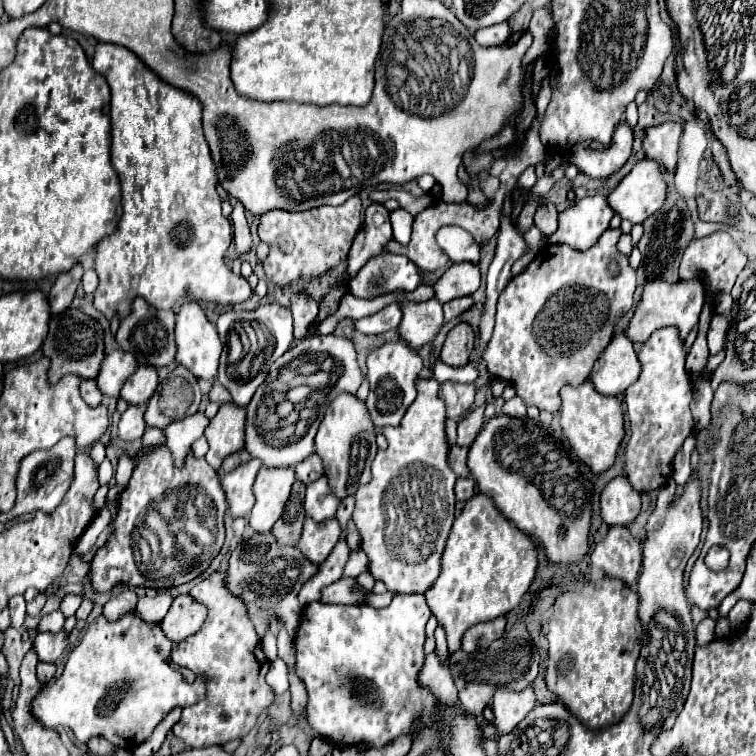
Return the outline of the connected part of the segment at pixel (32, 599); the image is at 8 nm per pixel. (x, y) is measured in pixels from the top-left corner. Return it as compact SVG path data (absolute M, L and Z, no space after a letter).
M29 587L25 591L25 599L27 599L27 613L29 615L39 615L43 605L45 605L45 601L47 601L47 593L41 593L41 591Z

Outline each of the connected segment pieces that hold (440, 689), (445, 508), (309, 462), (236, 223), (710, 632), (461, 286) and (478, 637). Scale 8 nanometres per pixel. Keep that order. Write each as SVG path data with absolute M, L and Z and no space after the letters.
M431 653L425 657L425 663L417 675L419 685L427 687L439 701L443 707L457 707L459 699L457 699L457 689L453 685L453 677L449 675L447 665L441 665L437 655Z
M417 379L417 397L415 401L411 403L409 411L405 413L401 425L397 427L385 427L381 429L381 433L387 437L389 441L389 447L385 451L377 451L375 455L375 461L371 465L371 471L373 471L373 481L369 485L363 485L357 489L355 493L355 511L353 511L353 521L359 529L359 535L361 535L361 549L367 553L369 557L369 571L371 575L377 579L377 581L383 581L387 585L389 591L393 593L425 593L433 583L435 579L439 577L441 573L441 553L443 553L443 547L445 547L445 541L449 537L449 531L451 531L451 525L453 525L453 519L455 519L455 493L453 493L453 485L455 485L455 479L457 475L451 471L449 463L447 463L447 453L449 453L449 443L445 439L445 403L439 399L437 391L439 391L439 383L435 379Z
M317 453L309 455L309 459L301 461L297 467L295 467L295 475L301 477L303 483L311 483L311 481L317 481L321 475L323 475L323 467L321 467L321 459Z
M241 203L235 205L235 209L231 213L231 221L233 221L233 239L235 239L237 255L239 257L245 257L251 251L253 239L251 239L247 217L245 217L245 207Z
M709 617L703 619L703 621L697 625L695 637L697 637L697 645L699 645L699 647L711 643L711 641L715 639L715 621L709 619Z
M453 263L443 277L435 283L435 299L447 303L457 297L473 295L481 285L479 265L473 263Z
M497 617L487 623L477 623L469 627L463 635L463 651L485 651L495 639L499 639L505 631L505 617Z

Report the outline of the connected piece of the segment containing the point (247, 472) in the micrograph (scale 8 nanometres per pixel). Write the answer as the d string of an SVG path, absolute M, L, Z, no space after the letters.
M251 459L249 463L241 463L235 471L225 473L221 477L221 489L225 491L229 513L233 515L233 519L247 517L251 513L255 505L255 495L251 487L253 487L259 467L261 467L261 461Z

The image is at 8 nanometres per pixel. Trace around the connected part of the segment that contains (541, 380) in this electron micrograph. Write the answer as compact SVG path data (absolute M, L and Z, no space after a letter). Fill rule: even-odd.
M607 229L601 239L589 251L577 251L569 245L547 245L535 255L525 271L515 275L509 285L499 295L495 333L483 355L487 371L493 377L513 383L517 395L527 403L535 405L541 411L555 413L561 409L559 391L563 385L581 385L589 379L591 367L597 361L601 349L613 337L613 327L619 317L623 317L633 305L633 293L637 287L635 269L629 265L629 259L617 251L617 241L621 229ZM617 261L621 273L615 277L609 273L609 263Z

